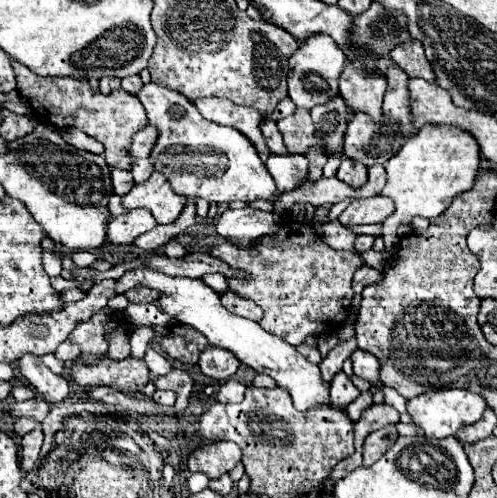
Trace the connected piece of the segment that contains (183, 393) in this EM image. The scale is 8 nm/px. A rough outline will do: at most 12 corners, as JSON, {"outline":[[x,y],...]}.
{"outline":[[174,368],[156,378],[156,388],[176,392],[174,414],[188,407],[194,380],[186,370]]}

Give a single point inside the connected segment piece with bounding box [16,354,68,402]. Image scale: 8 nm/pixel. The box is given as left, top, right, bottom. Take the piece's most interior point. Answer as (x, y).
(54, 388)

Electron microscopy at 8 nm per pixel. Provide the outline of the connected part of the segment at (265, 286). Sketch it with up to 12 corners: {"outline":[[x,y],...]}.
{"outline":[[282,224],[210,256],[292,346],[348,316],[360,254]]}

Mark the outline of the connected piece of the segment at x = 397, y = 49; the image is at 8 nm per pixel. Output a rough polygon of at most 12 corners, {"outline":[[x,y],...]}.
{"outline":[[418,40],[388,54],[408,76],[434,82],[434,72]]}

